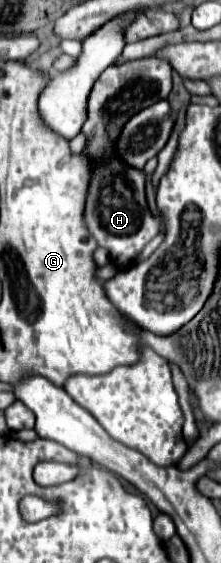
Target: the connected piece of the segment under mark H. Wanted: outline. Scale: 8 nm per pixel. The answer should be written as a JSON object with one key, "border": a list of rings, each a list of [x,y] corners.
{"border":[[[159,57],[111,65],[101,73],[89,95],[89,117],[83,125],[83,133],[87,135],[85,151],[91,155],[95,165],[85,207],[85,223],[87,229],[93,231],[91,235],[97,239],[99,247],[105,247],[113,263],[119,267],[133,265],[141,249],[159,233],[159,221],[151,215],[145,201],[145,173],[123,165],[115,157],[113,143],[127,119],[169,95],[171,71],[169,61]]]}

